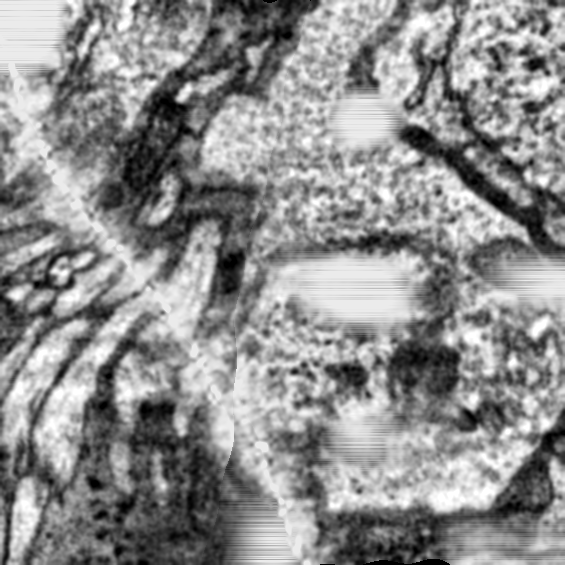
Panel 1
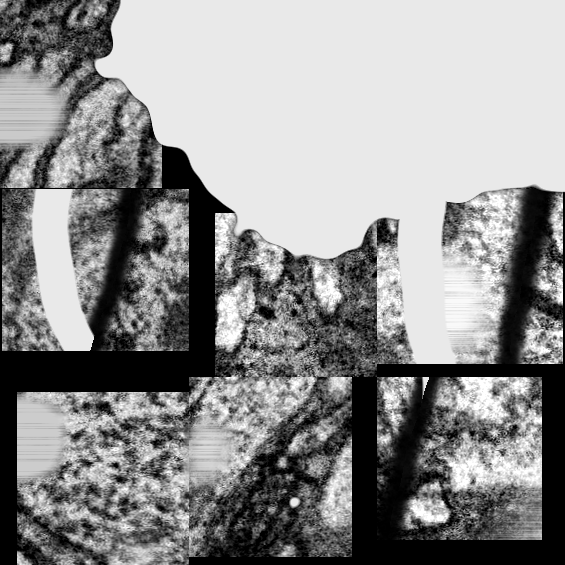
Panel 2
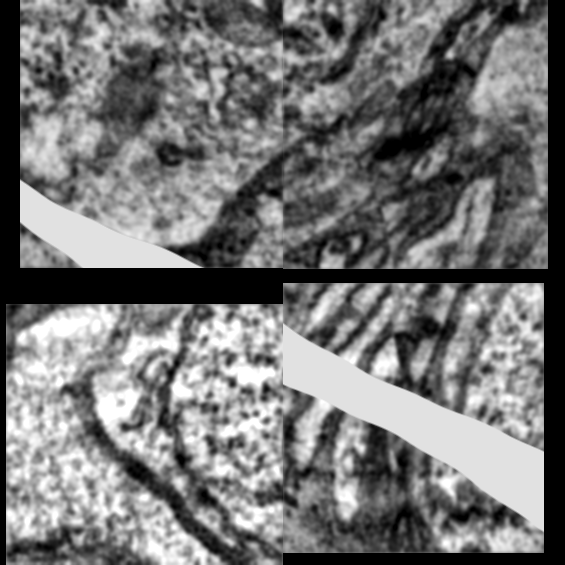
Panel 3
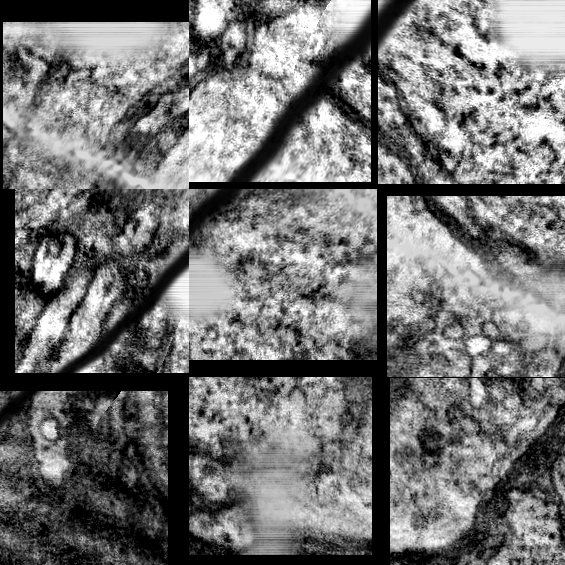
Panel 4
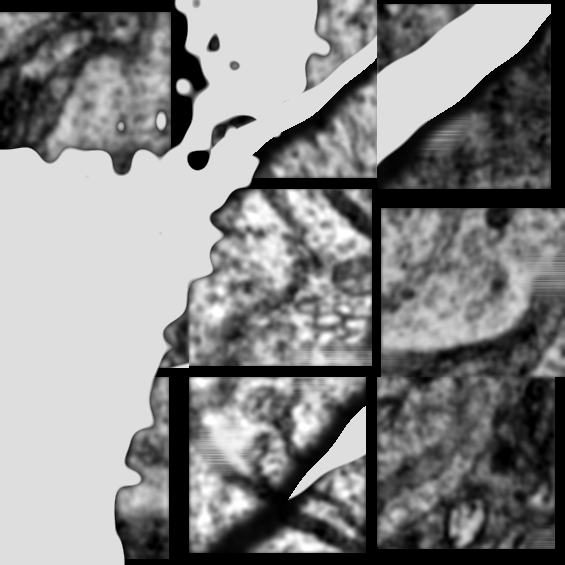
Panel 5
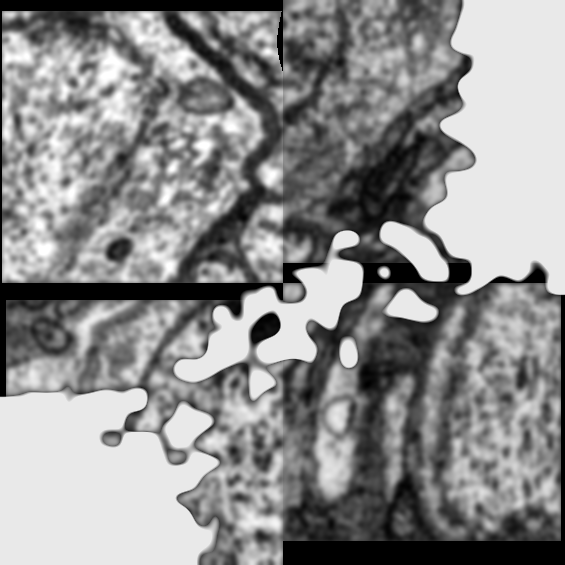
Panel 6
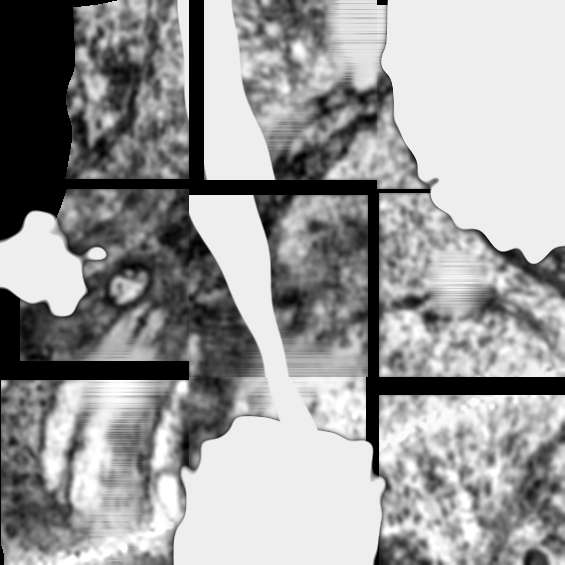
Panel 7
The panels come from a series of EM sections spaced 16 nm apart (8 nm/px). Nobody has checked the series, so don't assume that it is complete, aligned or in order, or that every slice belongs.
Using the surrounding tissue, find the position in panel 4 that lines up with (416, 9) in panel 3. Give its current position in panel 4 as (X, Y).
(112, 69)

